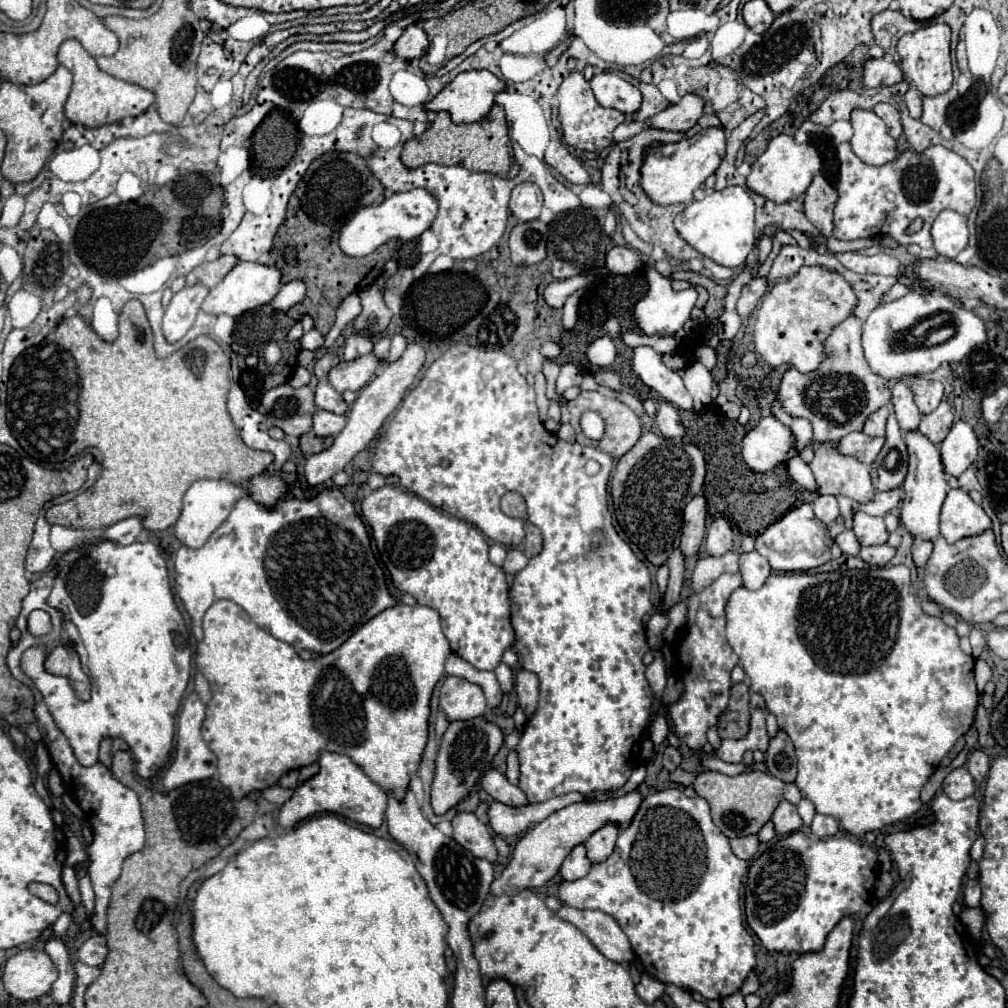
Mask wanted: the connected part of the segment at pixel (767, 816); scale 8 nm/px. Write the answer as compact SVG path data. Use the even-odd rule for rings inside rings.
M747 770L739 776L725 776L721 772L701 772L695 778L693 788L699 796L703 796L709 802L713 822L729 838L757 834L763 828L763 824L771 820L773 810L783 800L783 782L771 776L769 772L759 770Z

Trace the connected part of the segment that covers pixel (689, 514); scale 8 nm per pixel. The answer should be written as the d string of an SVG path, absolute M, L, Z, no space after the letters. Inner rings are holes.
M699 494L695 496L683 514L683 534L681 534L681 552L685 556L697 556L703 536L705 536L705 516L707 516L707 504L705 498Z

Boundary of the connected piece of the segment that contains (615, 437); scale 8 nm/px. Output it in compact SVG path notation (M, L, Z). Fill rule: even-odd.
M581 392L575 400L569 402L569 410L571 410L571 424L575 430L579 430L579 420L581 420L581 414L585 410L595 410L603 420L605 420L605 434L601 440L589 440L585 436L577 436L577 442L579 444L591 444L591 446L597 446L601 448L603 452L609 452L613 458L619 458L621 454L625 454L627 450L631 450L635 446L635 442L641 438L643 434L643 426L641 426L641 420L639 416L625 404L621 404L619 400L611 400L607 396L603 396L601 392Z

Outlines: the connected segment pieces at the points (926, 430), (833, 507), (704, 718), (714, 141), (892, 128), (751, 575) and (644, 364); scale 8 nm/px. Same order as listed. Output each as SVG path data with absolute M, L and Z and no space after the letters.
M943 400L935 412L925 414L921 418L919 432L925 434L933 444L939 444L947 436L947 432L953 426L953 422L955 422L953 408L951 408L951 404L947 400Z
M817 496L813 504L813 512L815 516L825 522L827 526L833 524L837 518L839 518L839 504L837 504L837 498L835 496Z
M721 574L703 592L693 594L687 612L687 636L683 650L689 650L687 674L683 678L683 696L669 706L669 718L675 726L675 734L691 748L701 750L707 744L705 732L709 726L717 726L719 714L727 708L731 690L731 670L737 666L737 654L731 650L725 638L725 604L735 588L741 586L739 574Z
M705 128L693 138L683 138L675 144L651 142L649 150L645 150L641 164L641 188L651 198L651 202L659 206L671 204L689 204L693 200L693 192L705 184L707 176L711 176L725 156L725 134L723 128Z
M877 104L873 108L873 112L889 126L889 132L893 138L899 138L901 136L901 120L899 120L899 112L895 106L891 104Z
M757 550L743 552L739 558L739 572L743 576L743 586L749 590L757 590L765 584L771 574L769 562Z
M649 346L635 348L633 370L649 388L657 390L661 398L665 398L667 402L681 410L693 410L693 400L681 380L681 374L667 368L661 362L661 356L653 352L653 348Z

